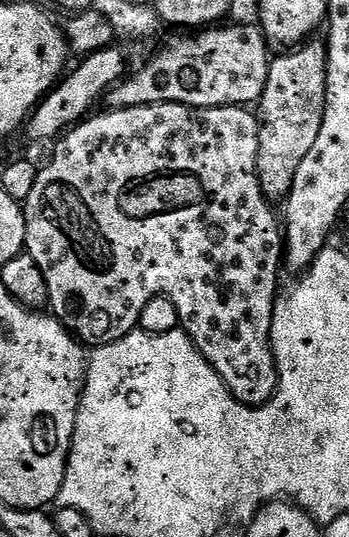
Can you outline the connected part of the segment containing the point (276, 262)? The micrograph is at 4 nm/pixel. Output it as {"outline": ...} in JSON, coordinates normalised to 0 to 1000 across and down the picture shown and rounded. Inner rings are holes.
{"outline":[[[447,192],[433,197],[387,197],[367,199],[364,203],[301,203],[292,214],[269,212],[264,218],[246,220],[160,261],[158,272],[163,276],[155,277],[152,291],[140,296],[140,305],[132,311],[120,309],[109,317],[100,352],[89,352],[89,367],[69,372],[66,384],[72,387],[72,417],[77,419],[72,467],[89,479],[100,479],[100,493],[112,493],[112,501],[123,501],[123,516],[135,516],[135,546],[140,547],[138,577],[235,641],[252,642],[258,648],[292,646],[309,639],[324,639],[335,631],[350,631],[358,624],[370,624],[401,603],[410,568],[421,568],[421,561],[433,561],[447,549],[464,549],[467,555],[490,561],[490,568],[501,568],[501,583],[513,583],[516,615],[527,616],[530,626],[553,637],[559,650],[570,650],[570,657],[605,680],[605,687],[616,687],[616,695],[628,695],[628,702],[639,709],[645,723],[696,754],[708,754],[711,758],[751,758],[794,730],[794,674],[782,663],[782,641],[771,637],[771,622],[782,611],[782,568],[799,555],[794,510],[811,505],[805,484],[811,475],[811,423],[799,413],[797,395],[794,400],[782,395],[791,393],[785,380],[762,371],[754,352],[742,345],[736,292],[742,289],[742,240],[748,233],[739,216],[728,209],[722,212],[713,207],[722,205],[702,199],[542,199],[519,197],[510,192]]]}

